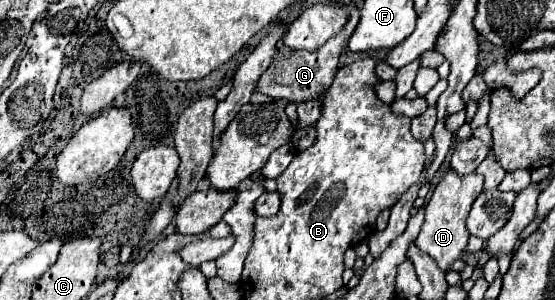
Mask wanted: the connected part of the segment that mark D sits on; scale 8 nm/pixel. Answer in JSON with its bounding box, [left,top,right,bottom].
[415,171,483,273]

